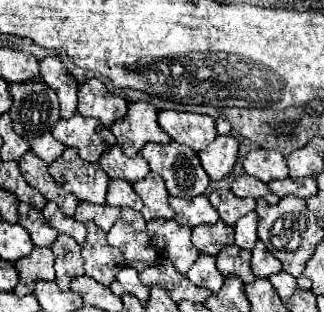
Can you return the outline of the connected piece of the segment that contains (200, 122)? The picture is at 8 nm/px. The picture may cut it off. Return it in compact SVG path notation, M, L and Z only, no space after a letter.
M159 111L159 127L177 143L195 151L207 147L215 137L215 119L185 111Z

